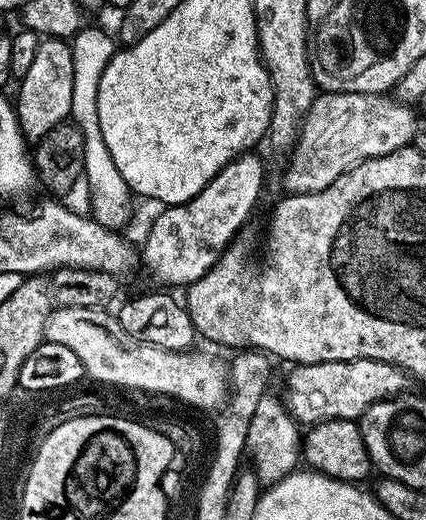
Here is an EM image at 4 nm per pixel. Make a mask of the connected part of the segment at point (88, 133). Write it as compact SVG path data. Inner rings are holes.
M84 26L75 33L70 41L73 54L73 106L70 119L83 131L85 138L85 166L83 175L85 185L91 191L90 215L98 224L116 230L131 216L131 187L121 178L121 170L113 163L113 154L109 154L109 146L105 146L105 138L101 138L101 126L97 122L97 90L101 86L101 74L105 74L105 66L115 57L117 40L114 35L102 32L99 28Z

